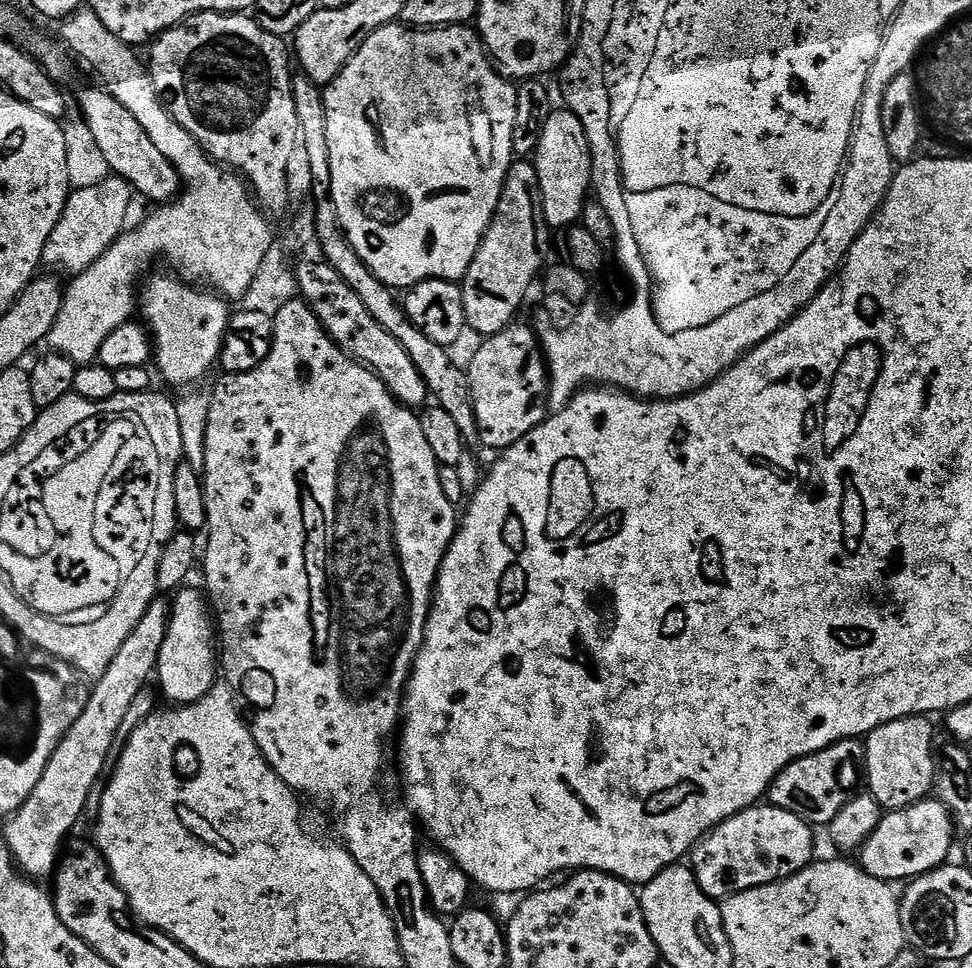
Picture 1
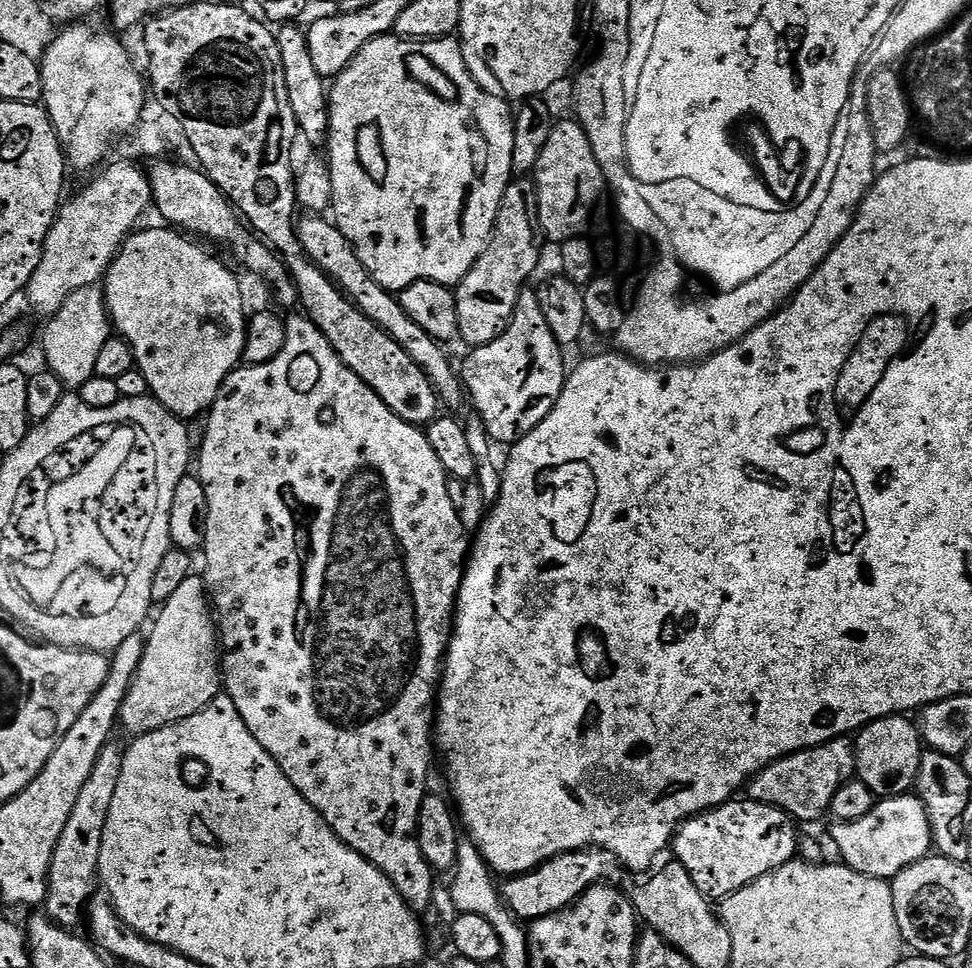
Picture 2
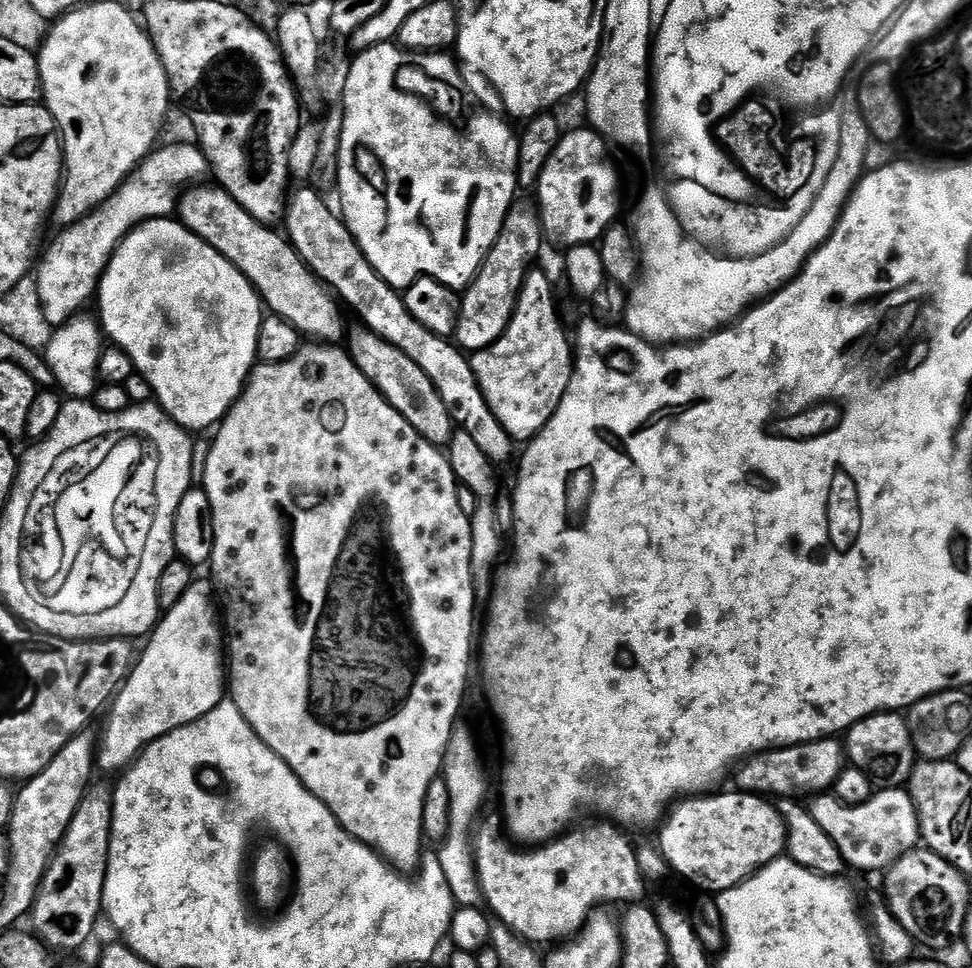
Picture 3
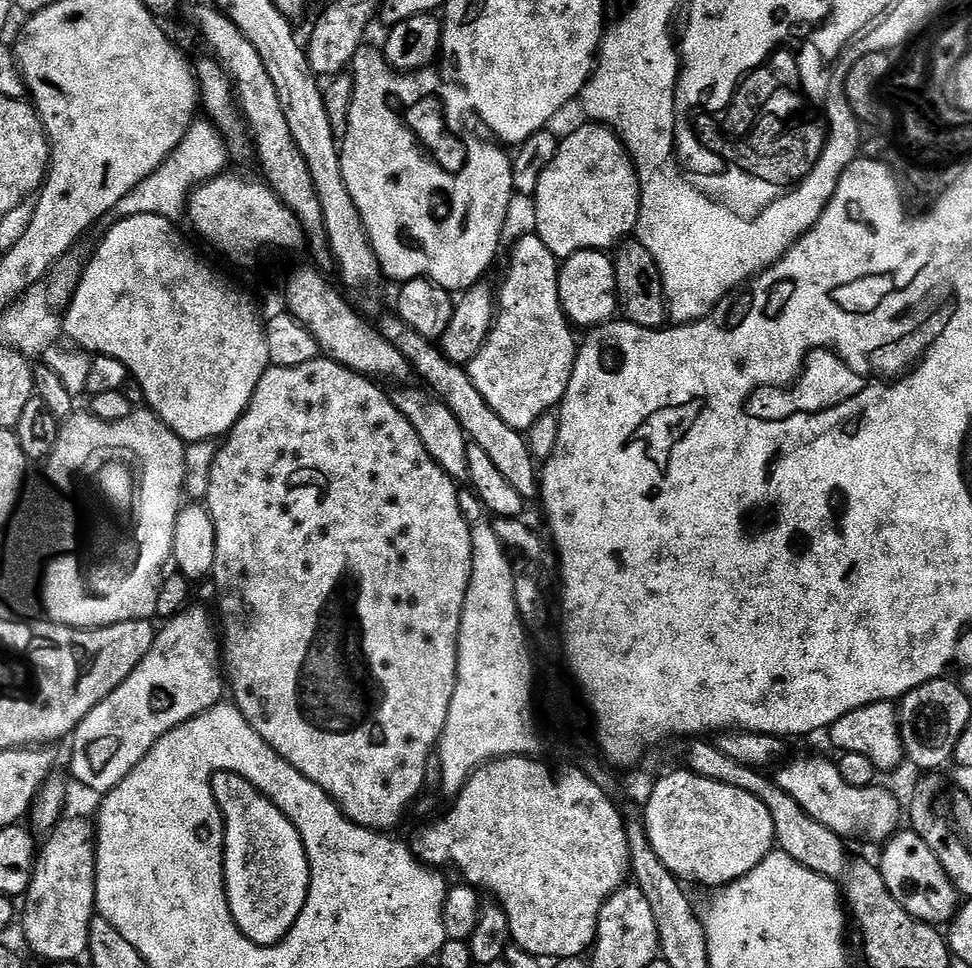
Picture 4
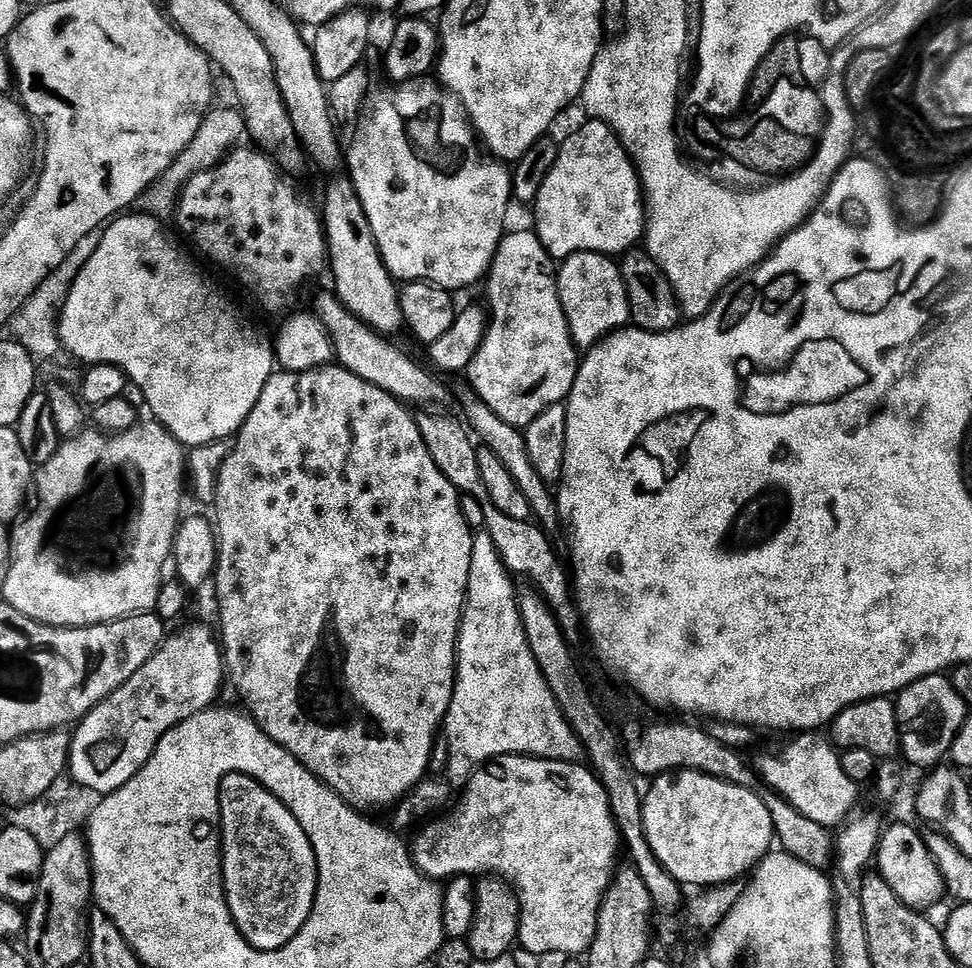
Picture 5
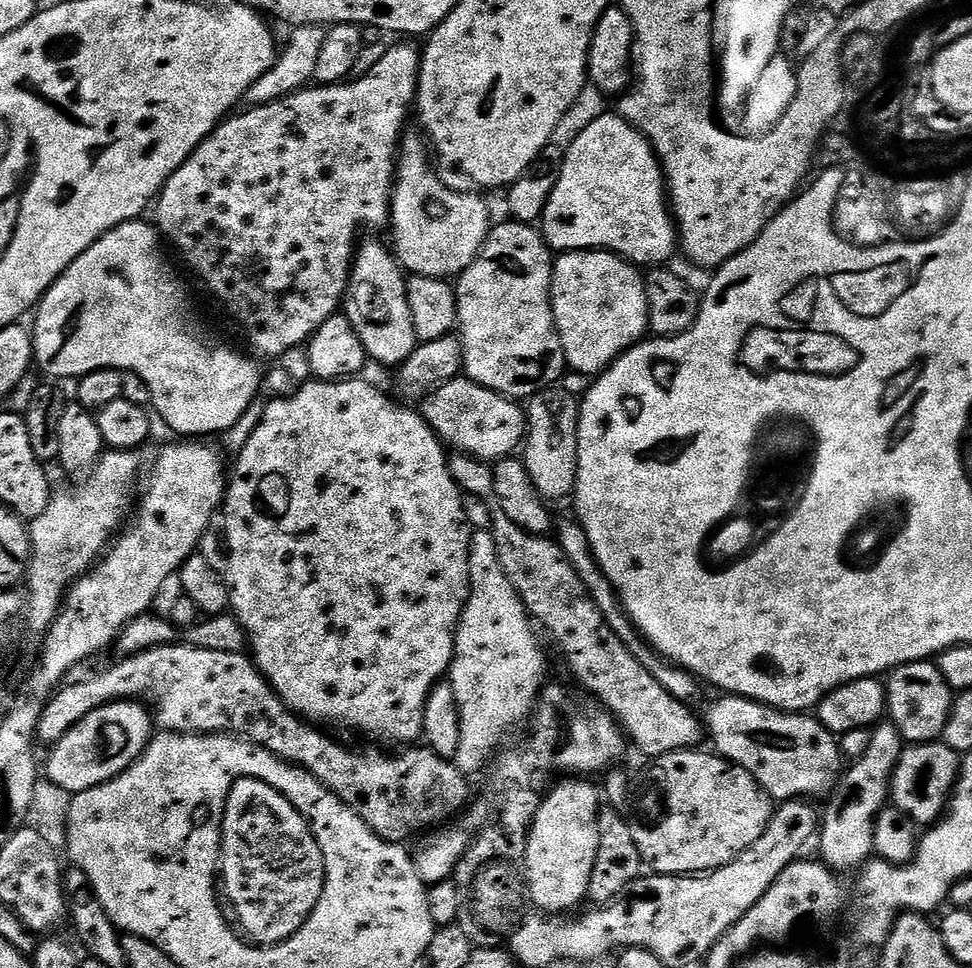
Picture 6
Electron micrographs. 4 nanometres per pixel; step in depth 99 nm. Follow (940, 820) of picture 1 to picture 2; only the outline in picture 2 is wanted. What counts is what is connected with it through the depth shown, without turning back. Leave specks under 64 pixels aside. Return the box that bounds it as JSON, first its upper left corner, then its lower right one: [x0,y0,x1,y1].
[832,794,934,881]

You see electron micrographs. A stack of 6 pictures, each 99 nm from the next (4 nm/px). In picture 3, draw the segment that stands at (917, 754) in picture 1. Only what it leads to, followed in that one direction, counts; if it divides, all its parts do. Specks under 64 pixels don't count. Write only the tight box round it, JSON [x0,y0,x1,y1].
[846,712,918,788]

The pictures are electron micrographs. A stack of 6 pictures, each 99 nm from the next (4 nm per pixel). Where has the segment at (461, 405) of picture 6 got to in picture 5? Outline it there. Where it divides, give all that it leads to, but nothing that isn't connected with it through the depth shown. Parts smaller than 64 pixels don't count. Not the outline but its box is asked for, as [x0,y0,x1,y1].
[318,294,447,406]

